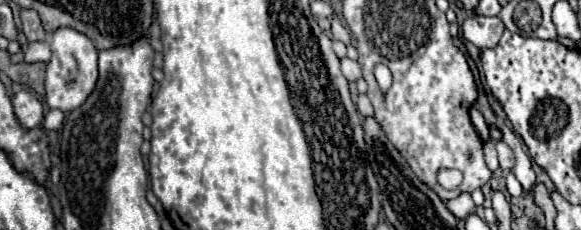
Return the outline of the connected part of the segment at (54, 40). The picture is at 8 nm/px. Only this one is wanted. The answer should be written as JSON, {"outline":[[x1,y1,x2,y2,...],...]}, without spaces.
{"outline":[[73,28,55,30,51,36,51,60,47,62,47,74,45,74,45,90,47,90,45,100,49,108,59,108,65,114,73,112,95,90,97,78,99,78,99,68,97,68,97,50,93,42]]}

